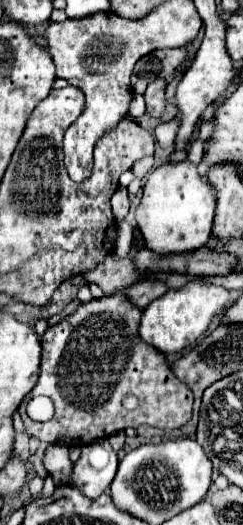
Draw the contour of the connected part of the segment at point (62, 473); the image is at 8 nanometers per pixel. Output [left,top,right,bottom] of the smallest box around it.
[45,445,73,485]

